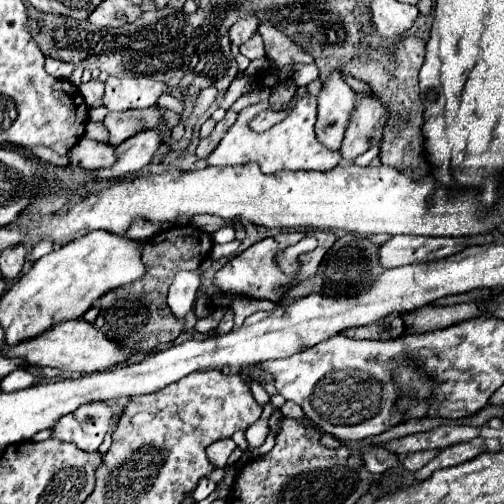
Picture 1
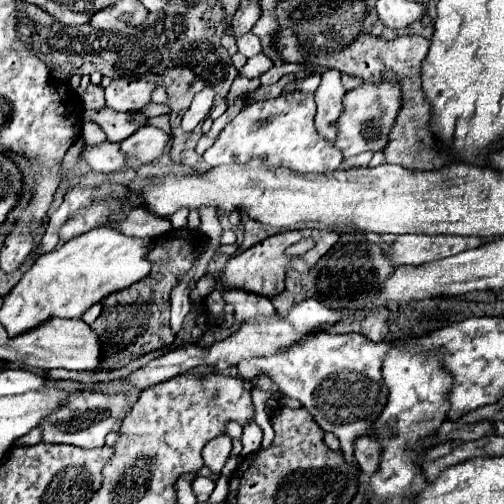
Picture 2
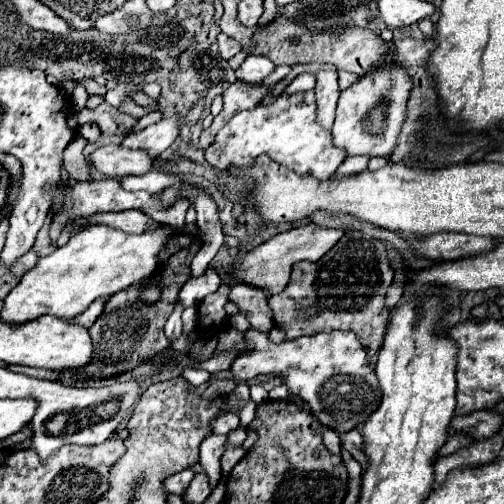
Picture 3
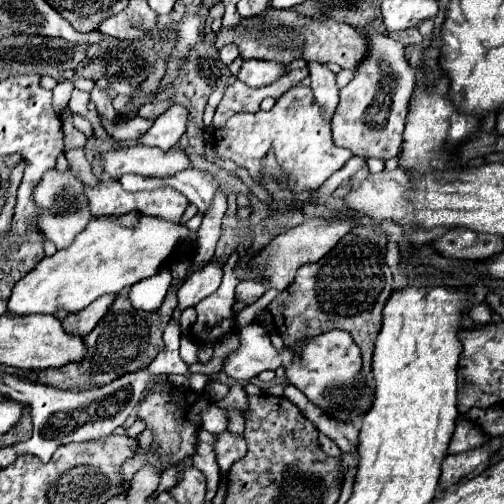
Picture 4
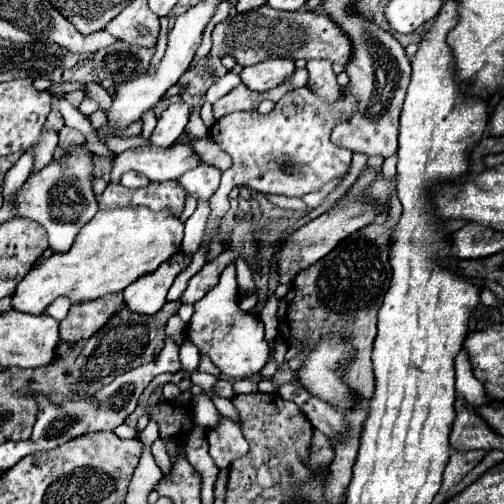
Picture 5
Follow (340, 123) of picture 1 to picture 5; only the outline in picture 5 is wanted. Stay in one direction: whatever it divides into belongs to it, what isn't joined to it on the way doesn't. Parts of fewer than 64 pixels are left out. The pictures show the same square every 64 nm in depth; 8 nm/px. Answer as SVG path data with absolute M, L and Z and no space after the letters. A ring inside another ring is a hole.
M310 60L306 68L310 72L308 86L312 88L312 92L324 98L328 104L334 104L340 96L340 86L336 82L332 62L330 60Z

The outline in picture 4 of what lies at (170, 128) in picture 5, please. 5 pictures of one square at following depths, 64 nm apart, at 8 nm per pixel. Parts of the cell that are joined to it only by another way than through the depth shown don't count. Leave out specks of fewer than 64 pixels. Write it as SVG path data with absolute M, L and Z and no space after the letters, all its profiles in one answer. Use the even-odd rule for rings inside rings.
M174 104L154 120L152 128L138 138L138 144L170 150L184 134L186 122L188 122L188 110L180 104Z

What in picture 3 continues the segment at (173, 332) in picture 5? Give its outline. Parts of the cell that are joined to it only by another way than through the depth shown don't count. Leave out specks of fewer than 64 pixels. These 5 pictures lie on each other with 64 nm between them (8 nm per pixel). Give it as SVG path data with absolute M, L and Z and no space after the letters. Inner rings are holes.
M208 268L208 272L204 272L204 276L200 276L200 278L190 278L190 280L182 286L178 298L180 298L180 302L184 304L184 308L188 308L188 306L198 306L200 300L204 300L204 296L216 292L218 286L220 286L220 276L218 276L218 272L216 272L214 268Z

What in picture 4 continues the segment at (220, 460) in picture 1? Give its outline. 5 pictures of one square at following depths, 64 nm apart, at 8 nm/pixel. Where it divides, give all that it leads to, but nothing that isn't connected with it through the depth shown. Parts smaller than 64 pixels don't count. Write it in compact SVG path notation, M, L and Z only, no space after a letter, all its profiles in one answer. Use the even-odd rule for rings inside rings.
M200 430L200 436L198 436L198 446L196 446L196 454L192 456L192 462L194 466L204 472L206 480L208 480L208 492L206 492L206 502L210 502L216 494L216 488L218 488L218 482L220 482L220 468L218 468L218 462L216 462L216 452L214 452L214 442L216 442L216 436L206 432L206 430Z

